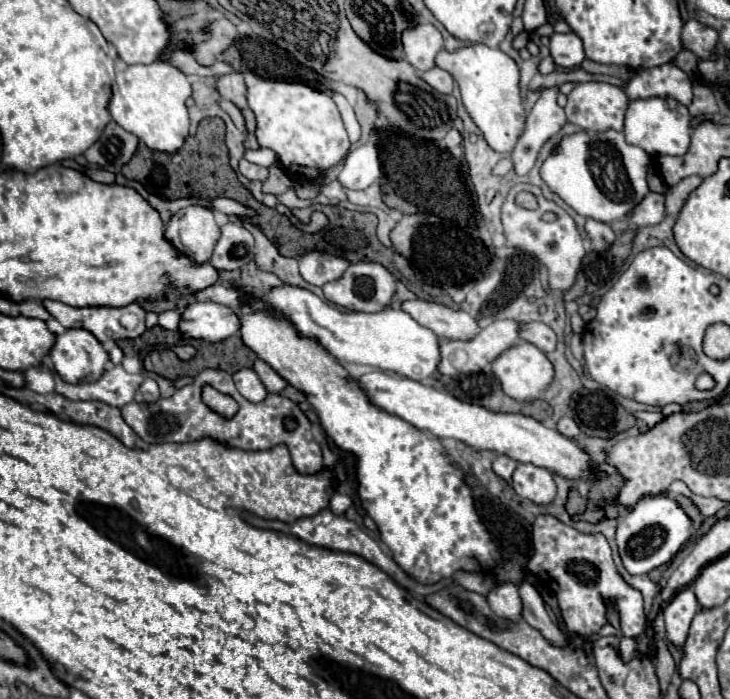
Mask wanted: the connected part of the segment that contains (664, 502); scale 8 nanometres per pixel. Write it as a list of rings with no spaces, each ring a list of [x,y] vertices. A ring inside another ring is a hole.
[[[654,495],[642,499],[626,517],[618,519],[616,529],[616,545],[622,563],[626,571],[632,575],[642,575],[660,565],[670,563],[690,537],[692,537],[692,519],[670,495]]]

